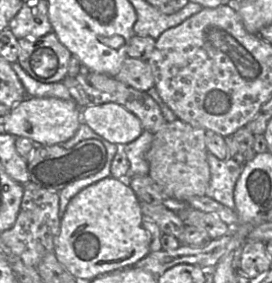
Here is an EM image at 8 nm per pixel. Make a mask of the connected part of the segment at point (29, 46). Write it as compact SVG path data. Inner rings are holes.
M53 31L40 38L18 40L17 63L30 77L42 83L62 82L68 76L71 57Z

